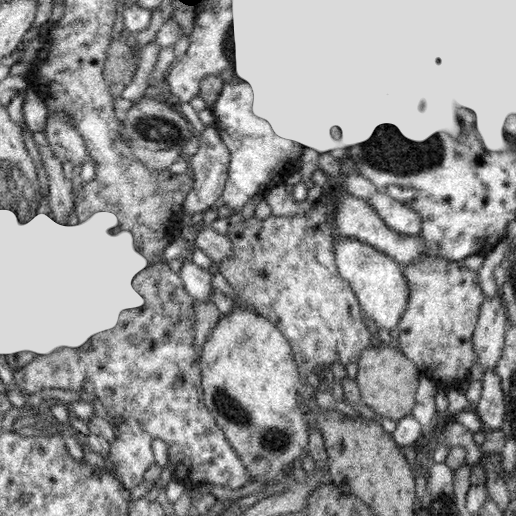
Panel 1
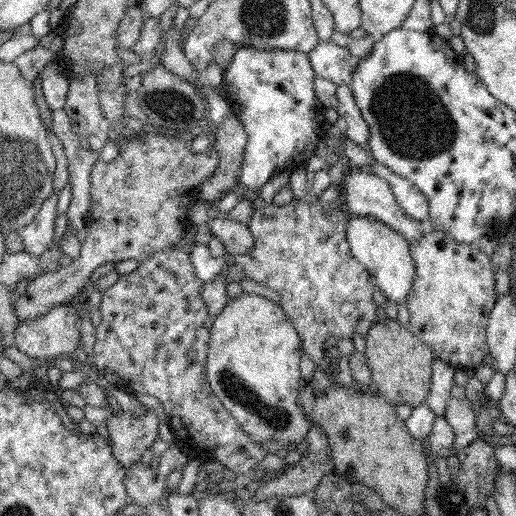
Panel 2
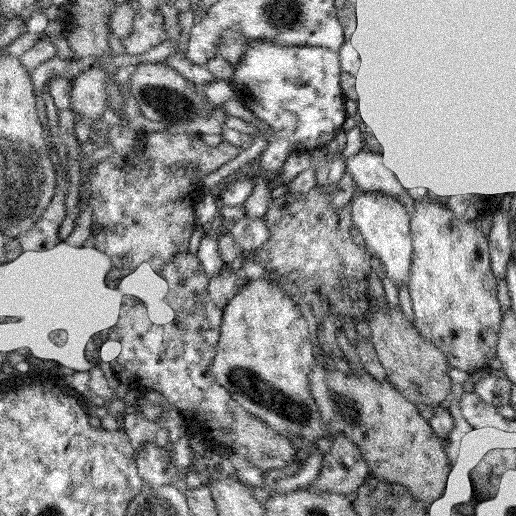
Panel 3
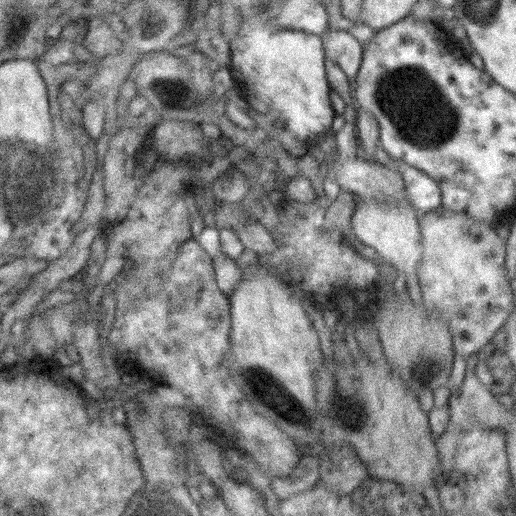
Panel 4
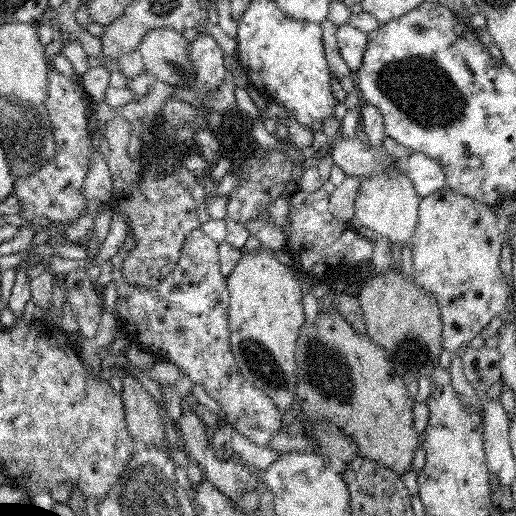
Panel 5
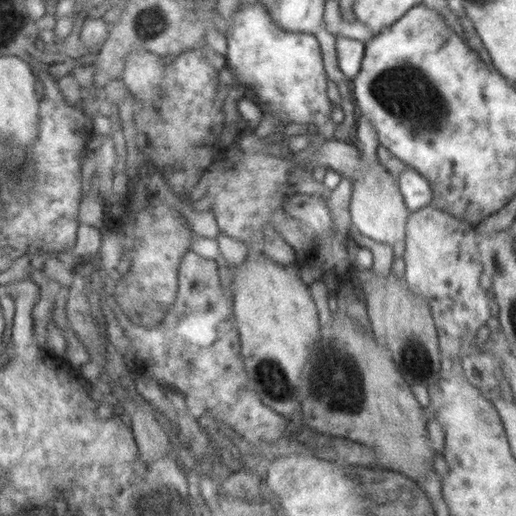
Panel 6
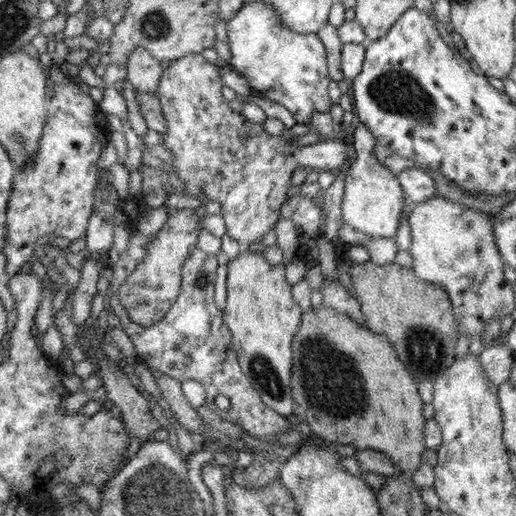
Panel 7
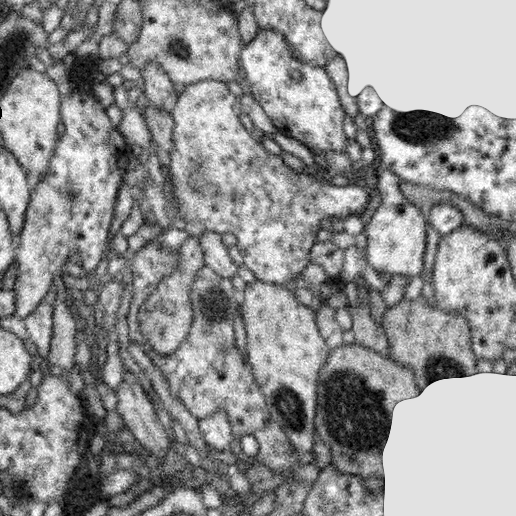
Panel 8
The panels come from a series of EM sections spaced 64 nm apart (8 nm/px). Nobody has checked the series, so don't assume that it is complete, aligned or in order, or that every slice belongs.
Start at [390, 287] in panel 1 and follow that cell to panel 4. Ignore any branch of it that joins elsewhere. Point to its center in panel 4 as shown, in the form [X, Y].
[393, 228]

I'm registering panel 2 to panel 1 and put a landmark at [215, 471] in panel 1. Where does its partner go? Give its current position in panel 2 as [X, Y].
[219, 450]

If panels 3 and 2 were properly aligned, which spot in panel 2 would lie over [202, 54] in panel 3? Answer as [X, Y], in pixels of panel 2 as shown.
[198, 55]

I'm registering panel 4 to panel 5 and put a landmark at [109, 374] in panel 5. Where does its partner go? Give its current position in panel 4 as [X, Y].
[111, 404]

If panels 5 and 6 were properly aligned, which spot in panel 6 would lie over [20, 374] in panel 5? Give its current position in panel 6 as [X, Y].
[34, 416]

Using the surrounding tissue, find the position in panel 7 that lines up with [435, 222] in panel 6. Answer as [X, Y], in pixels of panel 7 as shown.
[447, 214]

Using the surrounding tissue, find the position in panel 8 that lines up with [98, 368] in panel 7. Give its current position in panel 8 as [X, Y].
[123, 403]

